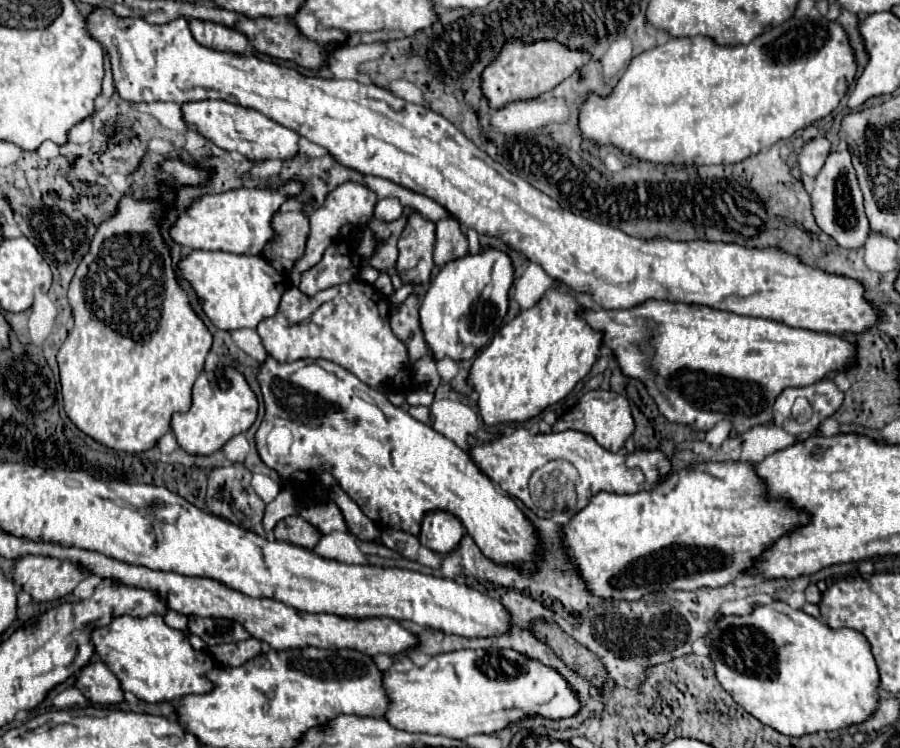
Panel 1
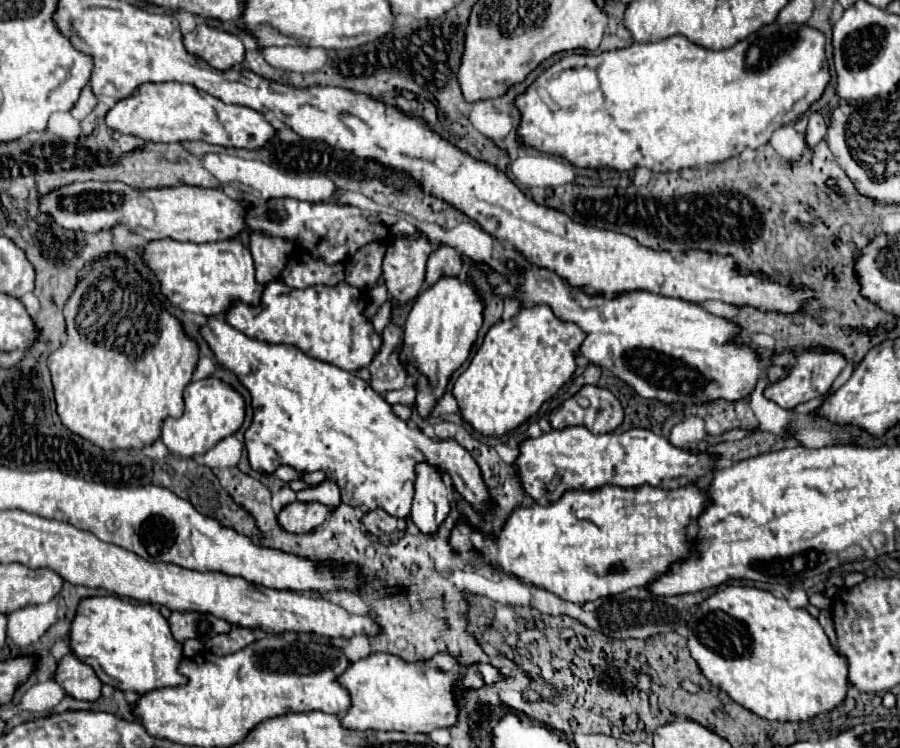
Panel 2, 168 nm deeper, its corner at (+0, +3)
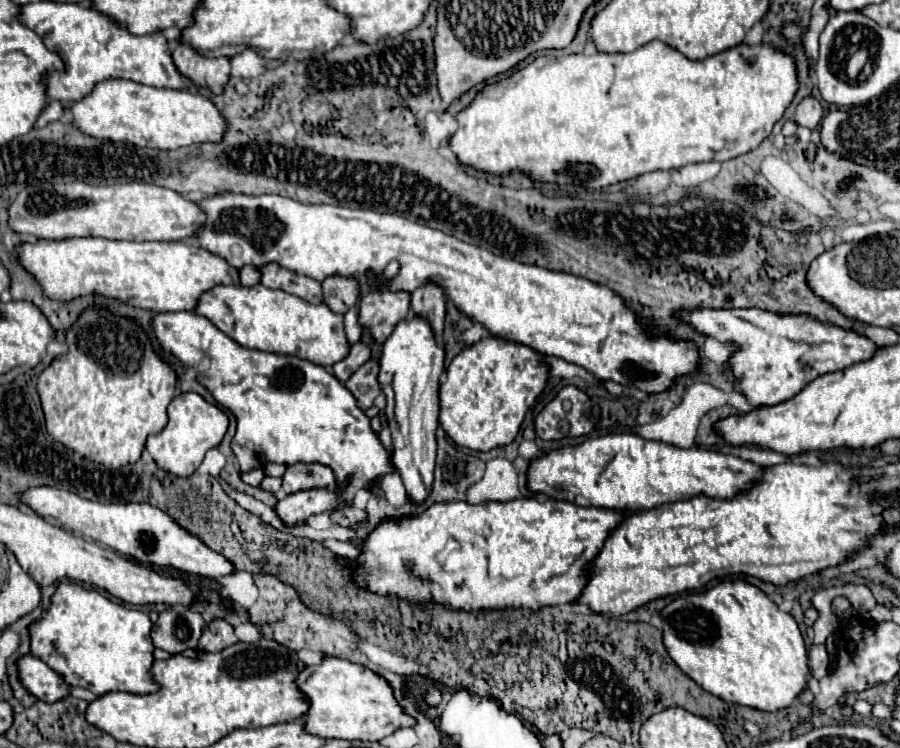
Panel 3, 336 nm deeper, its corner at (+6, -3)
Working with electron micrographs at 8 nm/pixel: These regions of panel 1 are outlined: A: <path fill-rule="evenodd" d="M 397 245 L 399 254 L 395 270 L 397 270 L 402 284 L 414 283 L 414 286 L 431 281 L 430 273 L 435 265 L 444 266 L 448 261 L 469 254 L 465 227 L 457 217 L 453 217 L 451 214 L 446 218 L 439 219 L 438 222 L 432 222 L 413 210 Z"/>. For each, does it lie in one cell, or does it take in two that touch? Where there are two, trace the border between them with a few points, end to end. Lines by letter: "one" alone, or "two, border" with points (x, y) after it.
A: two, border (435, 222), (435, 243), (432, 252), (435, 264)

